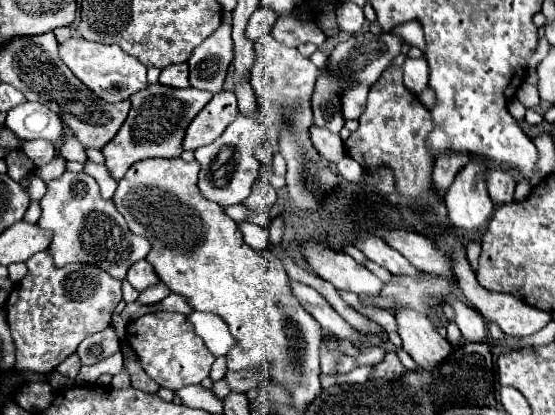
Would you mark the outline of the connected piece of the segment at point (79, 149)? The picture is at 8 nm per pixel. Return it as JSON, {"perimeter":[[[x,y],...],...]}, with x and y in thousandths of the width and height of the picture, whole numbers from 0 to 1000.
{"perimeter":[[[117,306],[117,320],[121,320],[121,340],[117,340],[117,349],[110,354],[110,373],[121,383],[121,388],[146,388],[146,393],[153,393],[157,388],[157,373],[153,373],[153,354],[142,345],[142,340],[135,340],[135,330],[132,330],[132,320]]]}

